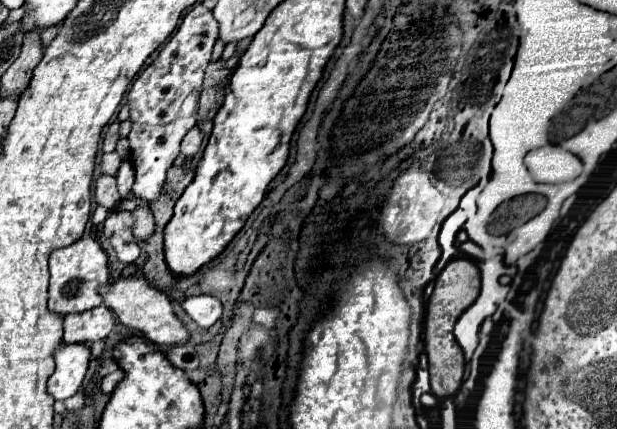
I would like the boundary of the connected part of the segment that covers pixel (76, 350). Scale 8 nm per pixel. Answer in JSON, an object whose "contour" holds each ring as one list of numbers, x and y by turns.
{"contour":[[61,341,53,353,53,359,55,359,55,373,49,377,47,389,55,399,63,401,79,391,81,381,89,367,91,349,87,343,67,345]]}

